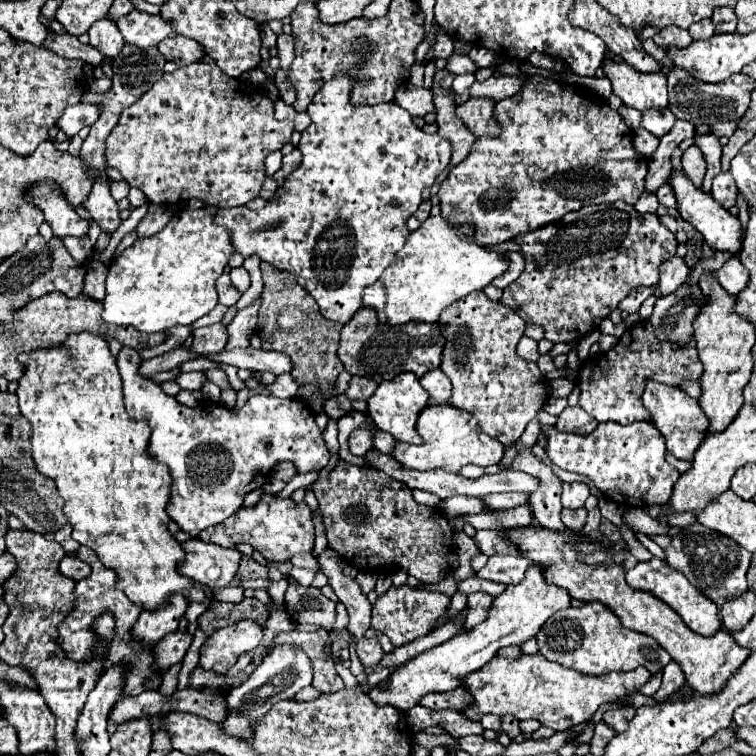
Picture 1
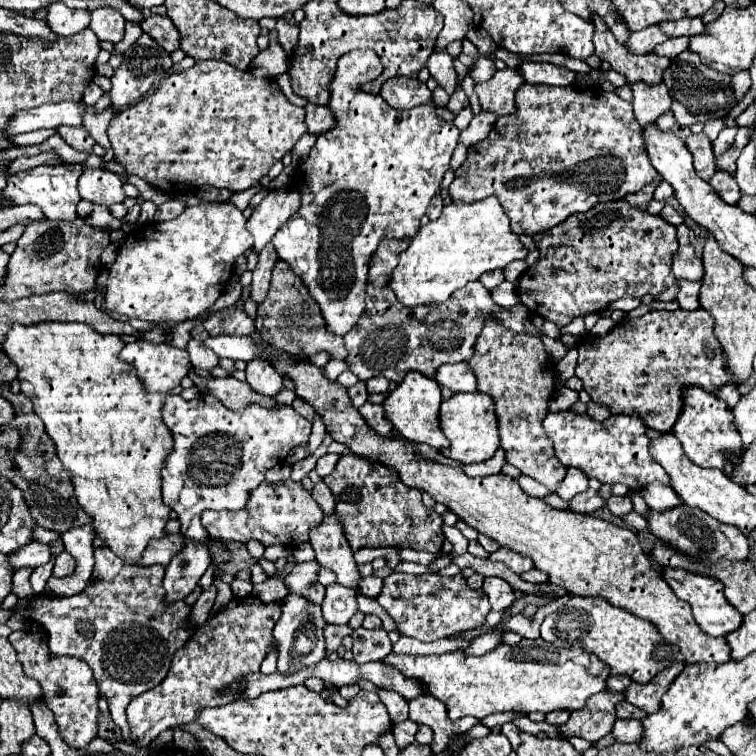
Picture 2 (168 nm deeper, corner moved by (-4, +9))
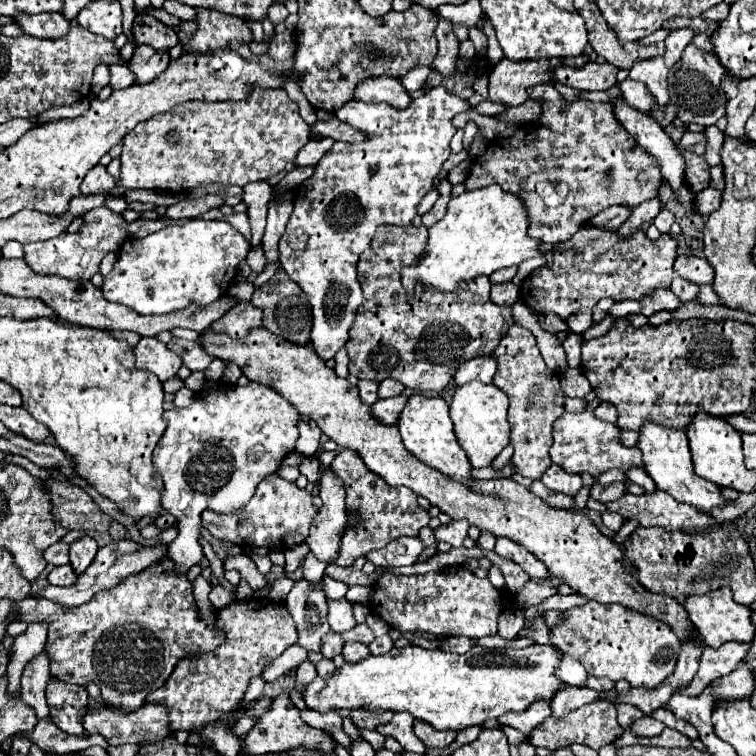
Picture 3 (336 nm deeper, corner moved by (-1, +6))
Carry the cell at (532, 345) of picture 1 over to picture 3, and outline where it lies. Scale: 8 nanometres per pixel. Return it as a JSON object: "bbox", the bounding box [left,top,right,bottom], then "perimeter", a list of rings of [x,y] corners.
{"bbox":[346,226,514,392],"perimeter":[[[380,226],[372,238],[370,250],[360,256],[358,262],[358,276],[372,278],[370,286],[366,288],[366,300],[358,310],[358,316],[350,328],[350,340],[346,342],[350,364],[348,372],[356,378],[368,378],[382,382],[384,378],[394,378],[402,382],[406,388],[420,390],[420,392],[438,392],[442,390],[452,376],[456,374],[458,366],[474,356],[490,354],[514,324],[512,312],[508,306],[496,306],[490,300],[490,280],[488,276],[476,276],[474,280],[466,282],[456,292],[440,292],[434,288],[424,288],[420,296],[408,296],[400,276],[404,266],[418,264],[420,256],[426,250],[428,230],[424,226]]]}

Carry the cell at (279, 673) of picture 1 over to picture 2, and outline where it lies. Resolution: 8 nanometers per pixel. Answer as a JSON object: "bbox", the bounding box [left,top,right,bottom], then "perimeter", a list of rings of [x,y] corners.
{"bbox":[273,595,325,673],"perimeter":[[[287,595],[283,601],[283,613],[273,629],[277,643],[277,671],[279,673],[297,673],[303,667],[311,667],[325,657],[325,639],[323,639],[325,619],[321,617],[321,607],[309,605],[303,597]]]}

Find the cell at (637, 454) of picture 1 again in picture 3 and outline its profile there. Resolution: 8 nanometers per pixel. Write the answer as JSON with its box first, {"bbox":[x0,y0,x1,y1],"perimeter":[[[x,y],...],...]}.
{"bbox":[550,412,642,478],"perimeter":[[[564,412],[556,422],[552,430],[554,444],[550,448],[550,460],[564,468],[566,472],[572,474],[582,474],[590,472],[594,478],[598,478],[602,472],[610,468],[620,468],[628,470],[630,466],[640,466],[642,468],[642,454],[638,448],[624,448],[620,444],[620,428],[616,424],[598,420],[594,412],[580,412],[580,414],[570,414]]]}

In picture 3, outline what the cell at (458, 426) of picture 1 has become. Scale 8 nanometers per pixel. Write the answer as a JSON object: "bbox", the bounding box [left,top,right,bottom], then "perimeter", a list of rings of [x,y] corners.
{"bbox":[450,380,510,468],"perimeter":[[[478,380],[458,386],[450,402],[450,416],[454,422],[454,432],[468,454],[474,468],[490,466],[492,460],[510,444],[510,424],[506,420],[508,396],[494,384],[482,384]]]}

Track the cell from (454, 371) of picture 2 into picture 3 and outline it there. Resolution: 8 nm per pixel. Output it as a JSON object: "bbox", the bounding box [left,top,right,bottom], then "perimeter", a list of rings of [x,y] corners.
{"bbox":[454,354,498,386],"perimeter":[[[492,354],[476,356],[476,358],[468,360],[466,364],[460,364],[454,380],[458,382],[458,386],[462,386],[466,382],[472,382],[472,380],[480,380],[480,382],[490,384],[494,374],[496,374],[496,368],[498,368],[498,362],[494,360]]]}

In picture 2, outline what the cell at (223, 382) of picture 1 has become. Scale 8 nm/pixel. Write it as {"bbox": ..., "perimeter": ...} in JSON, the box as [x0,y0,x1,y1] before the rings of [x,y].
{"bbox":[187,339,219,371],"perimeter":[[[191,339],[187,343],[187,351],[189,351],[189,357],[191,357],[191,365],[195,369],[207,369],[207,371],[211,371],[213,367],[219,365],[219,357],[213,351],[205,349],[203,343],[197,341],[197,339]]]}

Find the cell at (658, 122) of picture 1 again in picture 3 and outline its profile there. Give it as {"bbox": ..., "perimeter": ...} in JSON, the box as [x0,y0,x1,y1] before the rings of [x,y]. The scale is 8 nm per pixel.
{"bbox":[618,78,654,112],"perimeter":[[[628,78],[628,80],[620,82],[618,88],[630,106],[634,106],[636,110],[642,110],[642,112],[650,112],[654,96],[650,94],[650,90],[642,82]]]}

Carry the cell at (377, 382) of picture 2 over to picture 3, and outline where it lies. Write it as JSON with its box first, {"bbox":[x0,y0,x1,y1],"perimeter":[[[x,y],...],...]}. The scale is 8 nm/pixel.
{"bbox":[378,378,406,398],"perimeter":[[[386,378],[386,380],[380,382],[380,390],[378,390],[378,394],[380,394],[380,398],[392,398],[392,396],[400,396],[404,390],[406,390],[404,384],[398,384],[396,380]]]}

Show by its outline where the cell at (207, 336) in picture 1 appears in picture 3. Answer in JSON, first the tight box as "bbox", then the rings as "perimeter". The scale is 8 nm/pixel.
{"bbox":[212,302,262,338],"perimeter":[[[240,302],[234,310],[226,312],[218,324],[212,324],[216,332],[226,332],[228,336],[242,338],[248,330],[262,326],[262,308],[256,308],[252,302]]]}

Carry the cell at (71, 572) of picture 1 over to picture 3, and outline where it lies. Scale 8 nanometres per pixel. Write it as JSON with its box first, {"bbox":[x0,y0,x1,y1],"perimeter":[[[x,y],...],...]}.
{"bbox":[48,564,78,586],"perimeter":[[[68,564],[66,566],[58,566],[48,574],[48,582],[52,586],[70,586],[70,584],[74,584],[74,580],[78,580],[78,578],[76,578],[74,570]]]}

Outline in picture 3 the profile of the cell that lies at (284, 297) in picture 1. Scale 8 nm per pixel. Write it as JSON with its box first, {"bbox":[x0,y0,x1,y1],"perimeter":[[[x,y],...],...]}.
{"bbox":[252,270,312,344],"perimeter":[[[280,270],[276,276],[270,278],[262,288],[254,290],[252,304],[264,310],[264,322],[262,326],[282,338],[290,338],[296,344],[308,344],[310,342],[310,328],[312,328],[312,308],[308,304],[308,298],[304,296],[302,288],[288,278],[284,270]]]}

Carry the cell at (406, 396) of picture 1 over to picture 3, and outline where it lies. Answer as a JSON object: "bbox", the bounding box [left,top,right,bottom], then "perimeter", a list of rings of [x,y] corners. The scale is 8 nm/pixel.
{"bbox":[398,396,472,486],"perimeter":[[[410,396],[402,418],[398,418],[398,428],[402,434],[404,446],[414,452],[424,464],[440,470],[442,474],[450,476],[452,480],[468,486],[472,478],[472,464],[456,440],[452,420],[448,414],[448,404],[444,398],[424,398],[424,396]]]}

